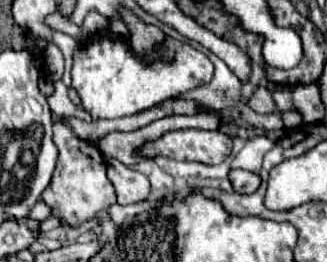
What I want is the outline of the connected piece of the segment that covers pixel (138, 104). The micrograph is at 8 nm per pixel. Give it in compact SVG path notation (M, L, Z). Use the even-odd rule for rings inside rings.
M102 30L98 36L78 44L72 64L72 88L76 88L82 108L94 120L132 116L158 106L164 100L178 98L184 92L204 86L212 80L212 62L188 42L166 36L154 46L154 50L158 52L158 58L152 64L146 64L142 54L136 54L120 36L110 30Z

